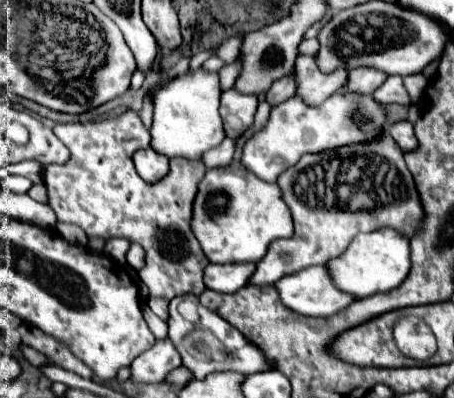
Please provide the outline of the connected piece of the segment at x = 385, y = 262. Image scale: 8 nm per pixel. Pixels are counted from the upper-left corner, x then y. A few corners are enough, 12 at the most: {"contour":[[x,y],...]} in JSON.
{"contour":[[358,233],[326,263],[338,289],[368,297],[410,269],[408,239]]}

